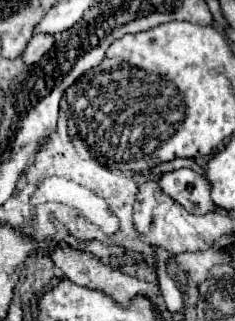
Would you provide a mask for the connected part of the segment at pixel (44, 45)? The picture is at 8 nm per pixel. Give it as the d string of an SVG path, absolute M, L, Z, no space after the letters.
M34 34L32 40L28 42L24 54L22 54L22 60L24 64L36 64L54 44L54 36L46 36L46 34Z

